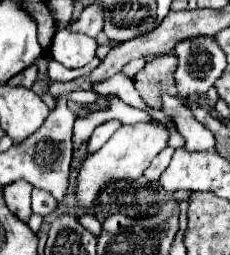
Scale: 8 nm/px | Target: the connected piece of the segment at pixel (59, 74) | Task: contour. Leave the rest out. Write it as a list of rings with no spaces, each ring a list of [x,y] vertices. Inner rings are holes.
[[[94,57],[88,65],[84,65],[82,69],[66,69],[66,67],[60,67],[58,61],[50,59],[50,67],[48,67],[48,73],[50,73],[50,79],[52,81],[72,81],[72,79],[78,79],[82,75],[88,75],[92,69],[96,69],[100,63],[98,57]]]

